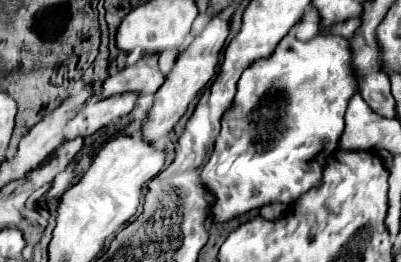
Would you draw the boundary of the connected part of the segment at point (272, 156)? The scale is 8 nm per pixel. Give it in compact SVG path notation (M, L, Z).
M287 34L269 58L251 64L239 78L239 90L233 106L223 114L215 150L203 166L203 180L215 196L211 210L213 220L227 222L269 202L291 204L309 188L317 186L325 158L337 150L339 136L345 126L345 108L353 98L353 92L359 92L359 80L351 64L349 40L337 34L317 34L307 42Z

